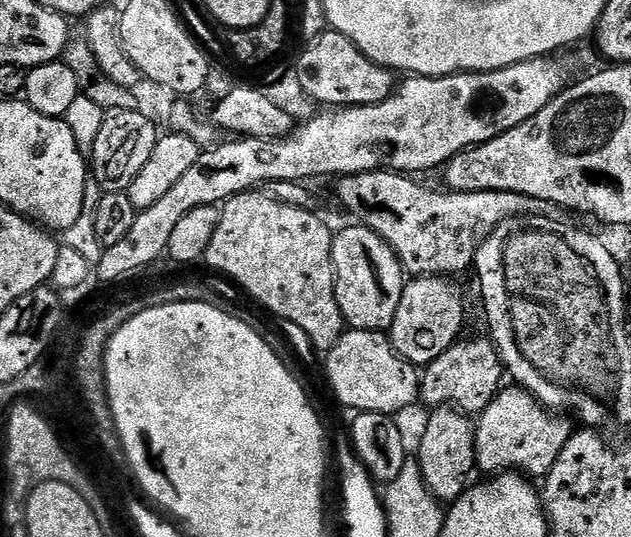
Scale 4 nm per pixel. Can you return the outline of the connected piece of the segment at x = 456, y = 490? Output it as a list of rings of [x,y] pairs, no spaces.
[[[437,406],[430,412],[433,413],[421,432],[415,462],[421,467],[423,482],[430,494],[442,502],[452,502],[470,487],[469,475],[475,472],[475,424],[466,413],[452,406]]]

